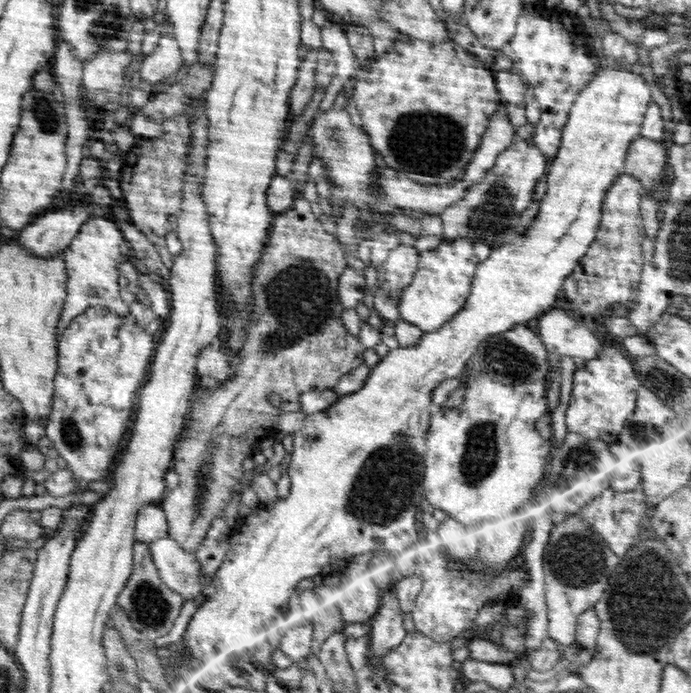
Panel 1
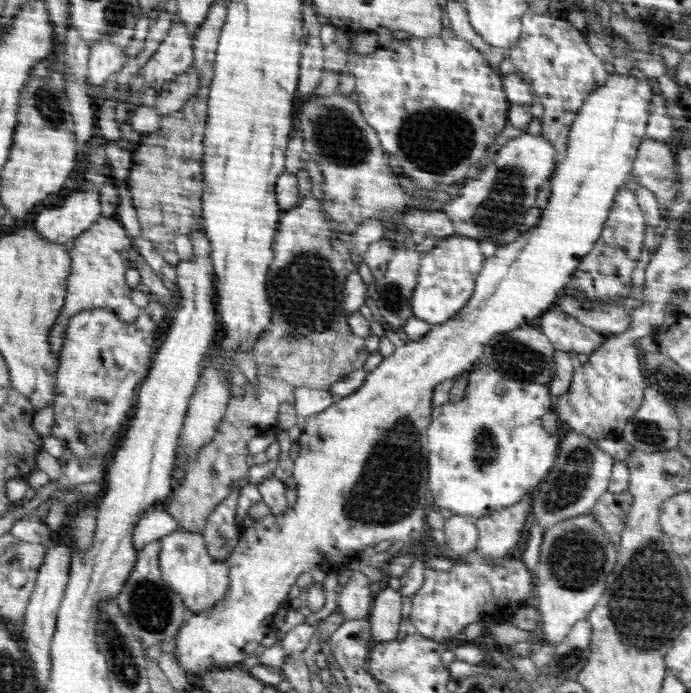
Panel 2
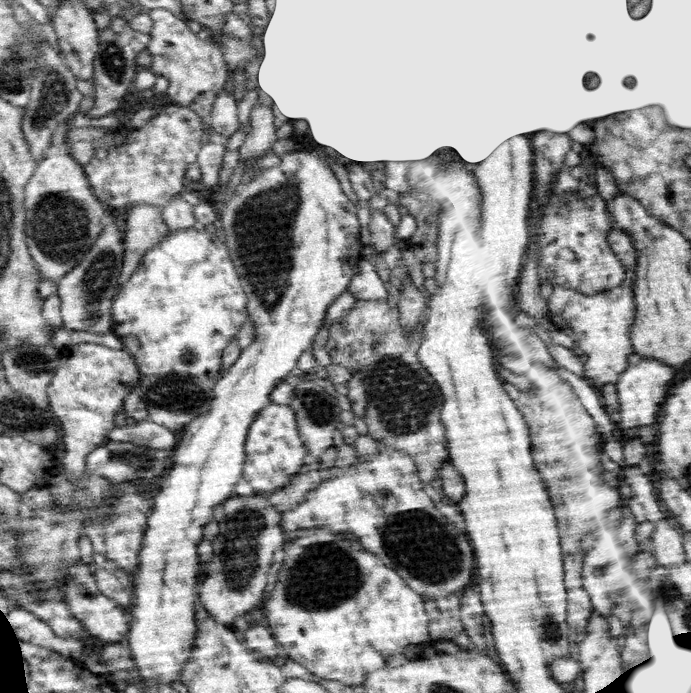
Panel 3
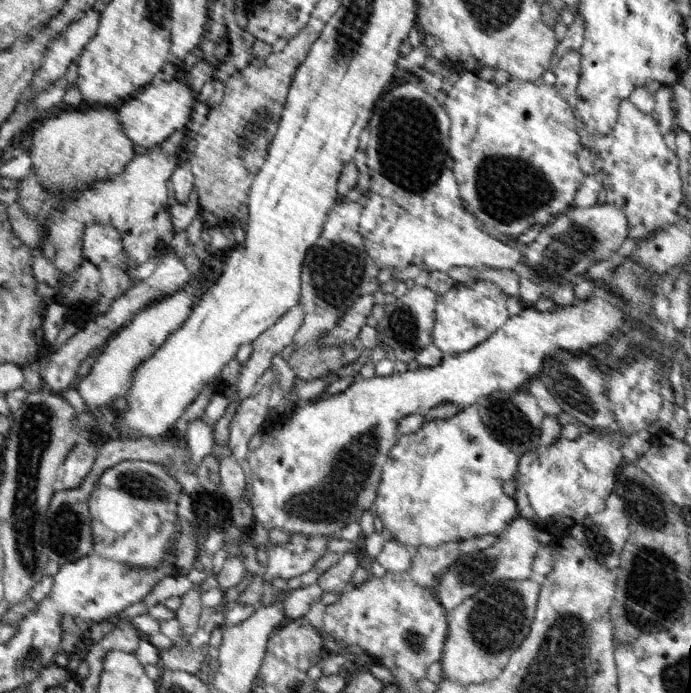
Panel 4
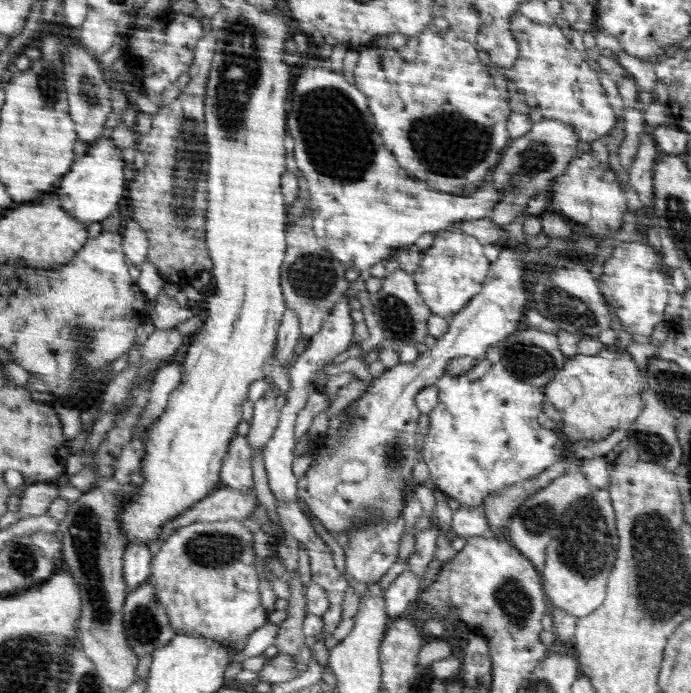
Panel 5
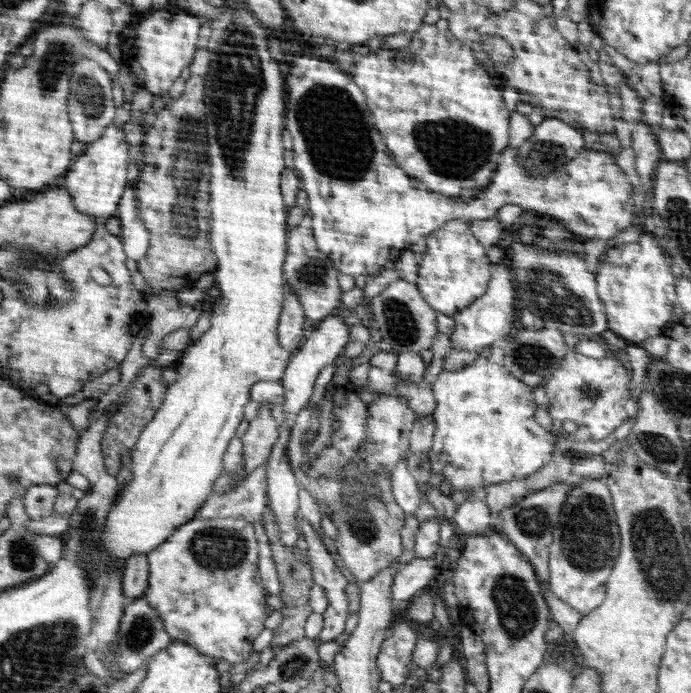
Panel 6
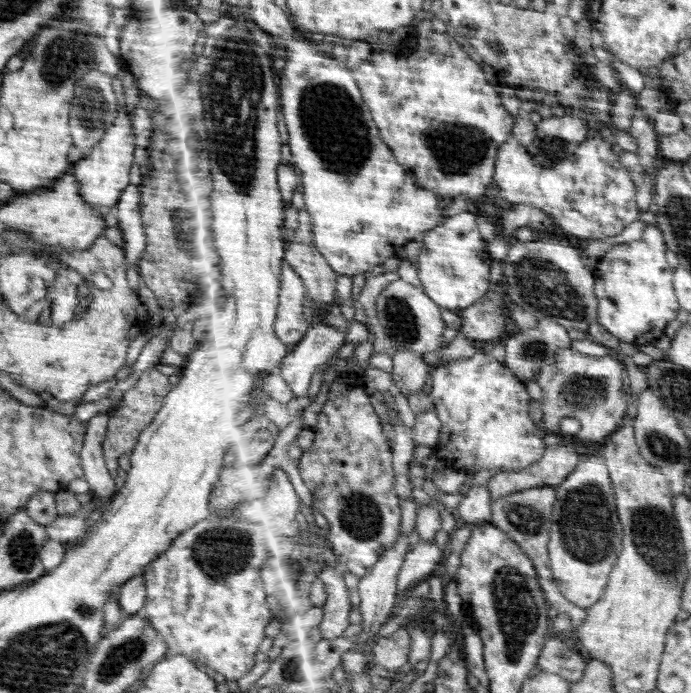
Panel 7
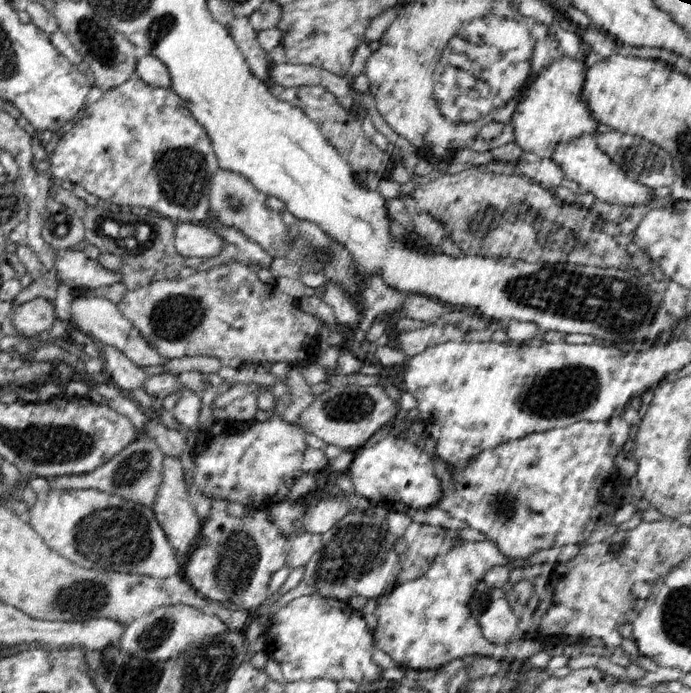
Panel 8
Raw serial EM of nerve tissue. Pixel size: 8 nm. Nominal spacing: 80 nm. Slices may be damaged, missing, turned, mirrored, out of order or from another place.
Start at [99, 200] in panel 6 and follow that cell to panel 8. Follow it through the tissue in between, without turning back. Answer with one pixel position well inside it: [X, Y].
[593, 172]

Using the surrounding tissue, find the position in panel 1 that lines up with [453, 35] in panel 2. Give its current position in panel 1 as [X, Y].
[449, 37]

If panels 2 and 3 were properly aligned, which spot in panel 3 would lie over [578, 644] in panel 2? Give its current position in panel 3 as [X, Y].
[33, 142]

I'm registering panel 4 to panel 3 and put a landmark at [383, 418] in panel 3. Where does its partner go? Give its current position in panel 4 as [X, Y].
[360, 272]

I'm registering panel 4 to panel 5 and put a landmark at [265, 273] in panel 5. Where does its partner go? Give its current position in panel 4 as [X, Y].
[296, 249]

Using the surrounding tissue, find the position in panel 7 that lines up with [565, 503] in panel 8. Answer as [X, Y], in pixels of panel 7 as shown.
[441, 91]

